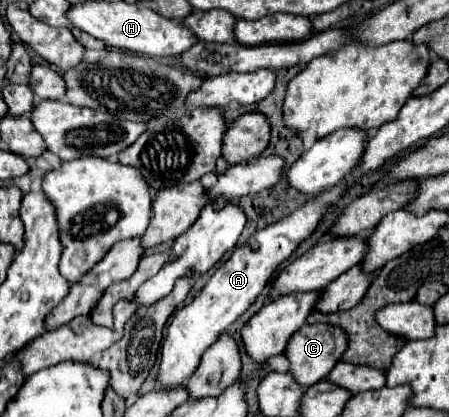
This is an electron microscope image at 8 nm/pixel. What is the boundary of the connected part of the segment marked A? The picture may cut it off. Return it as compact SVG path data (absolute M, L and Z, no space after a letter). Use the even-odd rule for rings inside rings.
M336 188L330 194L324 194L314 202L308 202L306 206L298 208L282 222L276 222L270 228L256 232L244 246L232 252L232 256L214 272L214 276L208 280L208 284L202 288L200 294L174 314L166 332L166 340L162 344L162 364L156 374L160 390L180 388L194 374L202 354L222 336L222 332L226 332L226 328L238 316L246 312L246 308L264 290L266 282L270 280L278 264L284 262L296 250L296 246L314 232L326 206L334 204L342 192L344 188Z

